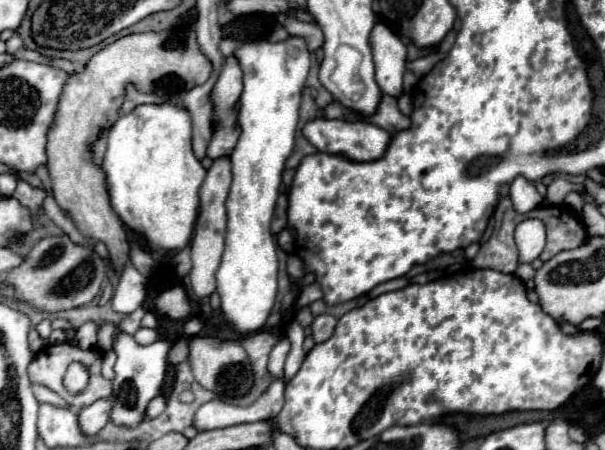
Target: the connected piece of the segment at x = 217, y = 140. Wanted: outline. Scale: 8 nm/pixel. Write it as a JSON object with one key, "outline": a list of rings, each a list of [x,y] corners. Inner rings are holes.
{"outline":[[[227,56],[223,60],[223,70],[215,82],[215,90],[211,96],[213,104],[213,136],[207,148],[211,158],[219,158],[231,154],[239,138],[237,126],[237,110],[235,104],[243,92],[243,70],[235,56]]]}

